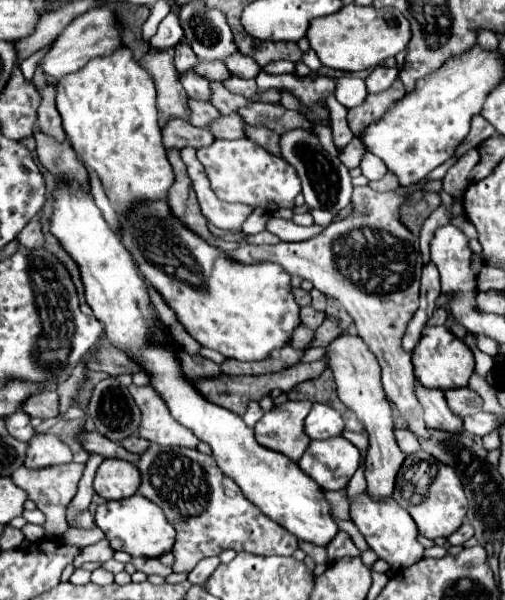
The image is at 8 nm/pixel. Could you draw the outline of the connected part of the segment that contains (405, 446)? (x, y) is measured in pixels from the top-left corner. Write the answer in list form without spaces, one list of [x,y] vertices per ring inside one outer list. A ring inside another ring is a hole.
[[[395,429],[395,437],[397,437],[397,445],[403,453],[415,453],[419,451],[419,439],[409,431],[409,429]]]

